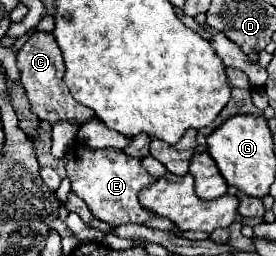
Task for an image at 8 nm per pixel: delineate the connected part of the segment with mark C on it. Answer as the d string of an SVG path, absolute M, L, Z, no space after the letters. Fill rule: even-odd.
M34 32L30 34L30 38L26 40L26 44L18 50L18 68L22 74L22 86L26 88L28 100L32 104L32 112L40 118L46 120L50 124L56 124L60 120L72 120L78 126L86 124L88 120L94 118L94 112L90 112L90 108L78 104L66 84L62 82L64 78L64 60L62 60L62 52L56 44L56 38L52 32Z

